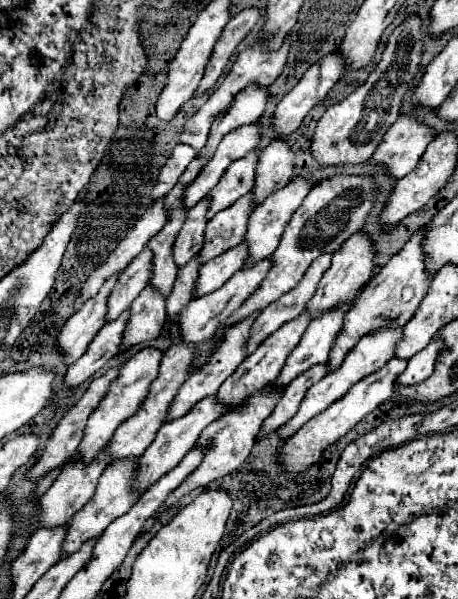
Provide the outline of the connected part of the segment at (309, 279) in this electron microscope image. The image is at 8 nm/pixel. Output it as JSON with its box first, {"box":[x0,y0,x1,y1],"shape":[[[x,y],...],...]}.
{"box":[247,253,333,353],"shape":[[[321,253],[321,257],[317,257],[317,261],[313,261],[313,265],[305,271],[305,277],[299,281],[295,289],[281,295],[277,301],[269,303],[261,311],[261,315],[255,319],[251,327],[251,337],[247,341],[247,353],[253,353],[253,349],[265,337],[269,337],[273,331],[277,331],[287,321],[295,319],[305,309],[305,301],[313,297],[313,289],[317,289],[317,281],[321,281],[321,273],[329,269],[331,257],[333,253]]]}

